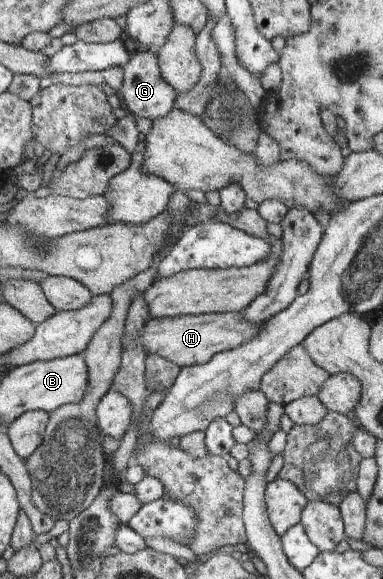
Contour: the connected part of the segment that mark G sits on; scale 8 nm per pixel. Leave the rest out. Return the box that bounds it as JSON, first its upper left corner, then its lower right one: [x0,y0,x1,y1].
[116,48,178,120]

